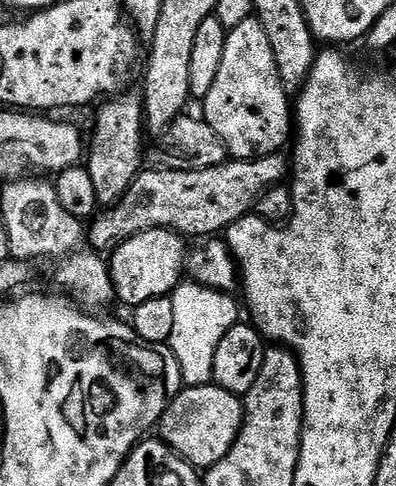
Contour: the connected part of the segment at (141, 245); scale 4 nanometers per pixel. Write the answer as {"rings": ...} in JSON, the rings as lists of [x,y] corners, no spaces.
{"rings":[[[151,228],[134,234],[111,253],[110,271],[112,290],[117,301],[125,300],[128,306],[146,302],[172,293],[182,282],[186,272],[185,237],[169,228]]]}

